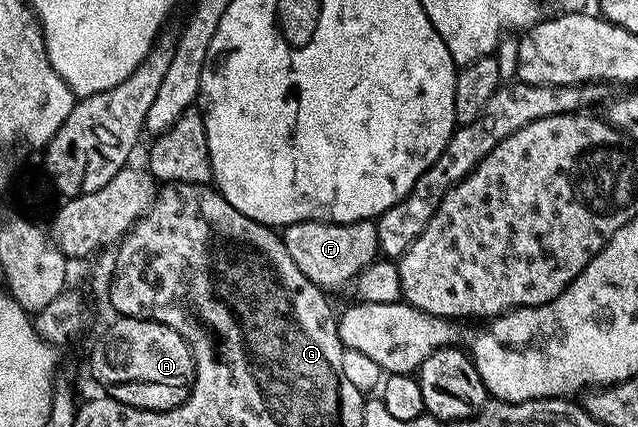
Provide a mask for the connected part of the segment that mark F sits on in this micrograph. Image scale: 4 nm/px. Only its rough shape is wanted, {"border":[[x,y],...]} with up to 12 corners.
{"border":[[372,220],[287,225],[298,270],[322,290],[349,287],[377,259]]}

